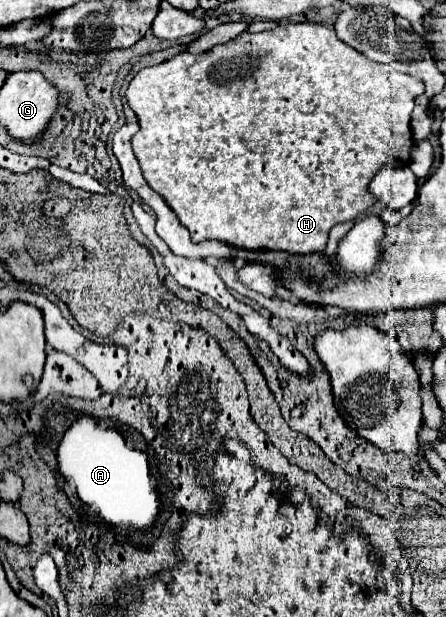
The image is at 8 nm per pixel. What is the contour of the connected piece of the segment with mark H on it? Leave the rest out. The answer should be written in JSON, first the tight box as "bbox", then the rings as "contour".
{"bbox":[126,21,424,253],"contour":[[[304,21],[262,33],[244,31],[236,39],[224,45],[216,45],[206,53],[200,55],[180,53],[174,59],[168,59],[160,65],[144,67],[130,81],[126,89],[126,99],[140,123],[140,131],[134,135],[132,147],[136,159],[140,161],[144,179],[158,195],[162,195],[168,207],[188,227],[194,243],[216,239],[240,249],[280,249],[290,253],[312,253],[326,249],[328,233],[336,223],[356,219],[376,201],[368,193],[368,185],[370,179],[374,179],[374,175],[382,167],[390,165],[392,161],[402,161],[402,163],[408,161],[410,143],[414,143],[410,131],[410,113],[414,109],[414,97],[420,93],[424,93],[422,81],[398,73],[390,65],[370,61],[366,55],[358,53],[356,49],[340,41],[334,29],[324,27],[320,23]]]}

